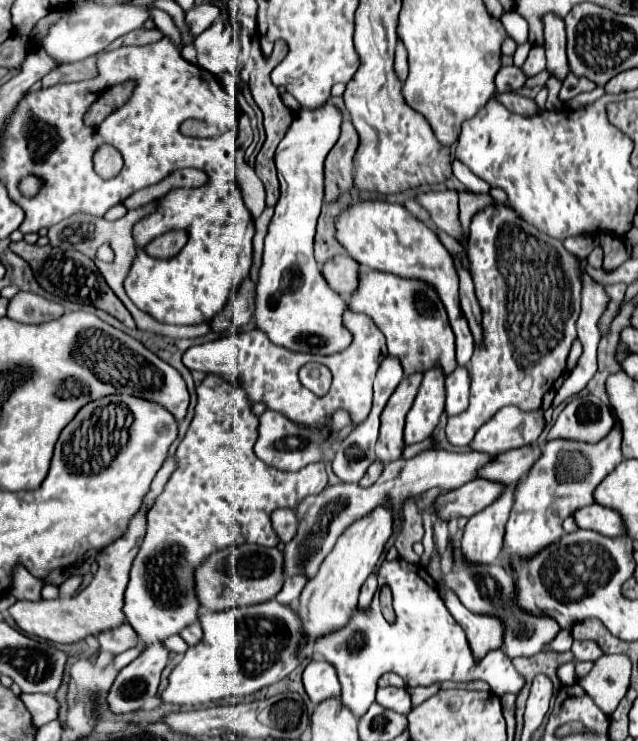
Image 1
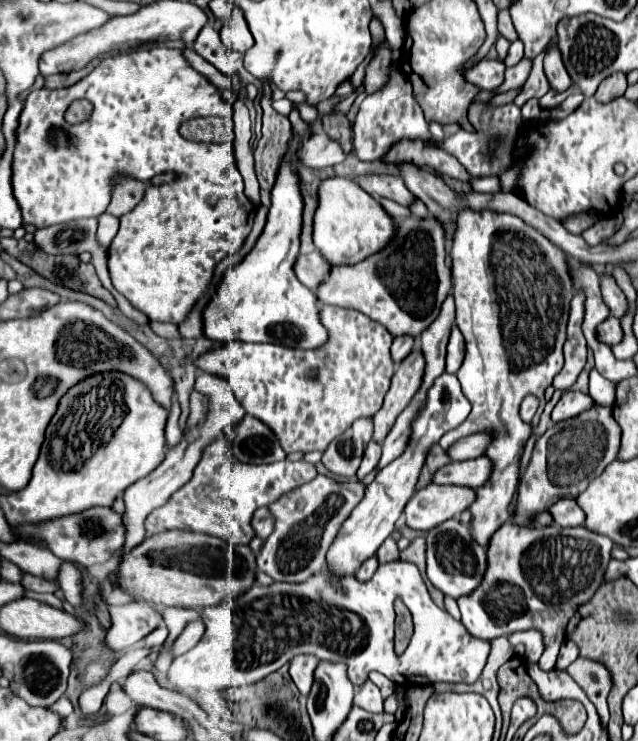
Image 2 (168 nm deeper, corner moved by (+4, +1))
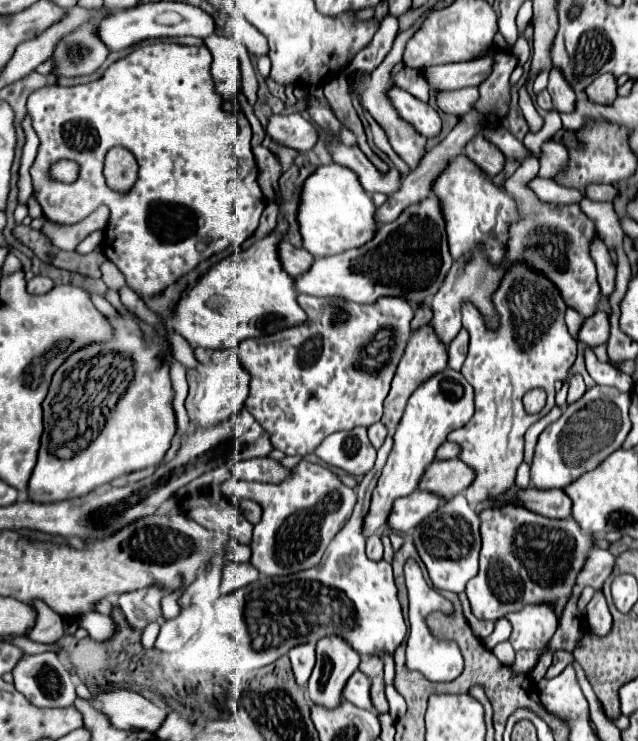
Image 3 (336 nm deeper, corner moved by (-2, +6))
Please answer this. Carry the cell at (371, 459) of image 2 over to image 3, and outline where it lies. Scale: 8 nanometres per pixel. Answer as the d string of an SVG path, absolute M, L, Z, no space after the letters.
M376 422L376 424L372 424L372 426L368 428L368 438L370 438L370 442L372 442L372 446L374 446L376 450L384 444L386 434L388 434L388 430L386 430L384 424L380 424L380 422Z

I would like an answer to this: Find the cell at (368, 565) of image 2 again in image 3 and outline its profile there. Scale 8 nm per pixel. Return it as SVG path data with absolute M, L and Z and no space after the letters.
M372 536L372 540L366 540L366 556L374 562L382 560L382 542L380 536Z

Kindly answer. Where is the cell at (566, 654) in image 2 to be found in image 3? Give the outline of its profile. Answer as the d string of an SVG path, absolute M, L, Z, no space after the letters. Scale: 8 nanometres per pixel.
M556 650L556 652L554 652L554 662L552 662L552 666L548 668L546 678L558 676L558 674L560 674L568 664L572 664L572 662L574 662L572 652L568 652L568 650Z

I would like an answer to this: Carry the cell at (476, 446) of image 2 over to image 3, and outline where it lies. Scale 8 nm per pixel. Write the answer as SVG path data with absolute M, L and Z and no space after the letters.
M444 442L436 452L436 460L448 460L448 458L458 458L458 456L460 456L460 444L456 442Z

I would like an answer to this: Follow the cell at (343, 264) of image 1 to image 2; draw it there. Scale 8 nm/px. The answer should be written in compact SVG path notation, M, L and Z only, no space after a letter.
M318 251L308 255L298 255L298 261L294 263L294 273L298 281L302 281L302 285L306 285L312 291L326 279L328 271L330 263L326 263L324 257L318 255Z

